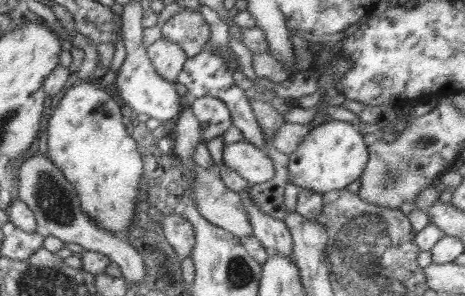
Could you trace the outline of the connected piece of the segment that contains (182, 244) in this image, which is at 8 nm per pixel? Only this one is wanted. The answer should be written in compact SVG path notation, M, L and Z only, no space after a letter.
M180 213L168 215L162 219L163 234L174 251L183 260L192 253L195 233L192 224Z

